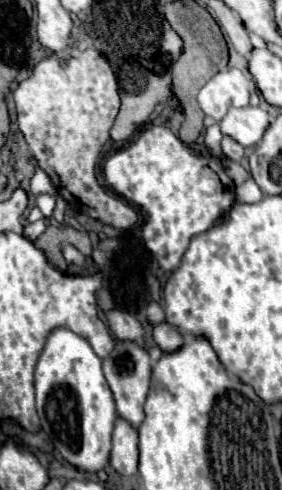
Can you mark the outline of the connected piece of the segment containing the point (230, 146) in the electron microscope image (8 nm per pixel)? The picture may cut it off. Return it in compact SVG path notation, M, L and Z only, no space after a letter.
M223 136L221 148L223 148L223 154L229 160L241 160L243 158L243 146L239 142L235 142L233 138L229 138L229 136Z

